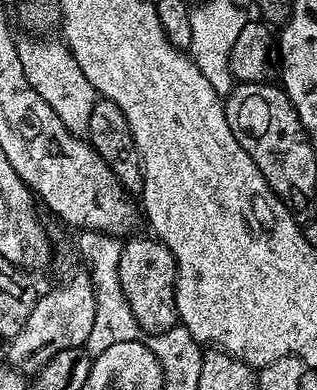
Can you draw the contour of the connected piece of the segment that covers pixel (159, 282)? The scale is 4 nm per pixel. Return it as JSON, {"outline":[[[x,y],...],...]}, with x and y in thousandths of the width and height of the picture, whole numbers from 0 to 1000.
{"outline":[[[489,610],[416,615],[388,628],[372,713],[385,751],[454,856],[536,849],[562,831],[555,805],[555,664],[521,626]]]}

